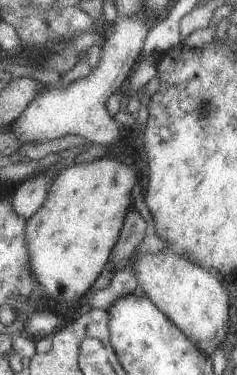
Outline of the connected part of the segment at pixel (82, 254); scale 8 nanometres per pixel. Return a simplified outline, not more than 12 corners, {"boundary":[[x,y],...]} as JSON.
{"boundary":[[131,166],[60,167],[25,224],[49,302],[91,288],[117,243]]}

